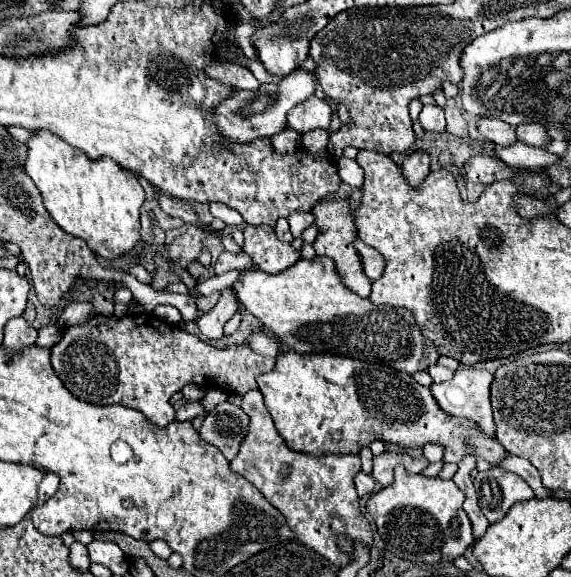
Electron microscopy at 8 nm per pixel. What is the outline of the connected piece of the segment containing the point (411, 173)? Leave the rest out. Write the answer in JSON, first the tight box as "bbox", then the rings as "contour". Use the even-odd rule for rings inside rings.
{"bbox":[402,151,430,187],"contour":[[[414,151],[410,153],[404,163],[402,163],[402,173],[406,177],[406,181],[412,185],[412,187],[418,187],[426,175],[428,175],[428,167],[430,167],[430,157],[428,153],[424,151]]]}

